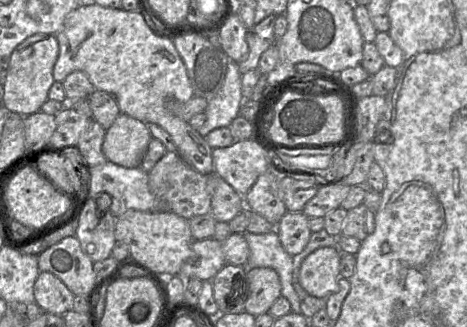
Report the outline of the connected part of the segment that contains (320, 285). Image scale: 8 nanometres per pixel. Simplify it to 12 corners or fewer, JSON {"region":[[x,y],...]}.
{"region":[[311,252],[300,268],[304,290],[318,298],[337,291],[342,252]]}

